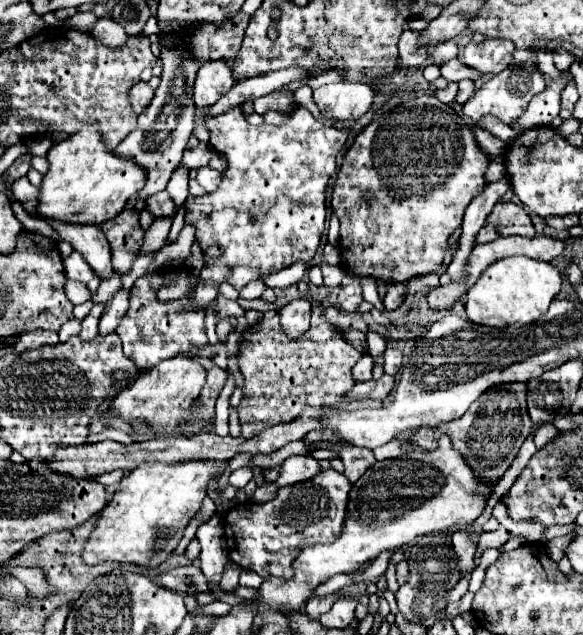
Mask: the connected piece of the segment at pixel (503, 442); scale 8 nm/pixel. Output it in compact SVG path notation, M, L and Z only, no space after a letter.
M519 382L491 388L477 402L471 404L471 408L465 412L461 420L443 424L439 430L419 428L405 440L409 440L413 446L421 446L423 450L435 450L439 438L447 434L451 438L453 448L463 456L463 460L475 472L477 480L481 480L485 486L493 486L503 478L503 474L519 454L521 444L533 432L533 422L527 414L525 396L527 396L527 386Z

